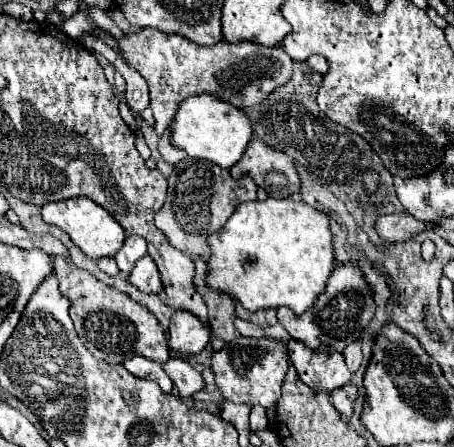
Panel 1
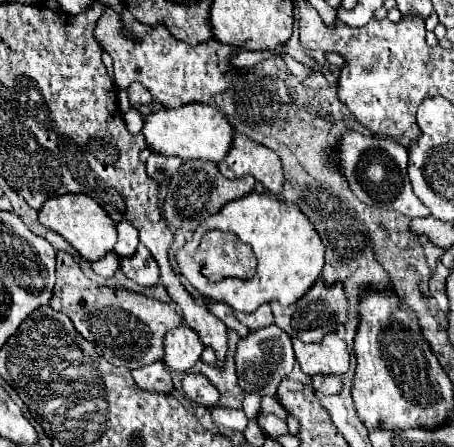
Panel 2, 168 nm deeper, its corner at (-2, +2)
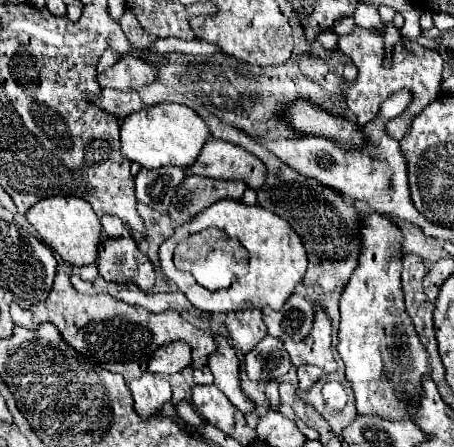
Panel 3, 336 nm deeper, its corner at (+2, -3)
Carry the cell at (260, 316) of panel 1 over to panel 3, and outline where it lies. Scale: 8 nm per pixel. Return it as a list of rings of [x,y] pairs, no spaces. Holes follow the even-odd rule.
[[[258,309],[228,313],[224,319],[224,325],[228,329],[228,335],[234,347],[240,349],[242,353],[252,351],[266,337],[266,325]]]

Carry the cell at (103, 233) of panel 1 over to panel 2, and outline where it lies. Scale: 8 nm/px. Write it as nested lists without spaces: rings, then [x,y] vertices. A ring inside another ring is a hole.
[[[66,194],[46,200],[38,212],[38,220],[42,226],[62,234],[88,262],[100,260],[104,254],[112,252],[114,244],[118,242],[114,220],[102,210],[102,206],[98,206],[98,202],[94,202],[94,198],[86,194]]]

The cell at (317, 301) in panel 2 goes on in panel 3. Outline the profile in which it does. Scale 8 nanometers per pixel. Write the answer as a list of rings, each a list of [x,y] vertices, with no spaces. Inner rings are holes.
[[[290,295],[282,309],[262,309],[262,319],[268,327],[268,333],[280,341],[302,341],[312,331],[314,309],[312,303],[300,295]]]

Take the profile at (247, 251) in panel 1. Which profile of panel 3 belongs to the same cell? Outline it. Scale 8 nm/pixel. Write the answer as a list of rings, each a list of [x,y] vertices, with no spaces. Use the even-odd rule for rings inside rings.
[[[222,199],[214,205],[210,205],[202,215],[196,215],[190,223],[176,227],[174,235],[168,237],[160,245],[160,265],[168,281],[172,281],[178,291],[186,295],[186,299],[200,311],[218,315],[218,313],[230,313],[230,311],[244,311],[244,309],[262,309],[262,307],[272,307],[280,309],[284,301],[294,293],[294,287],[302,281],[306,273],[306,251],[300,241],[300,237],[294,233],[294,229],[284,221],[284,218],[276,215],[272,211],[266,211],[258,205],[244,205],[242,201],[232,201],[232,199]],[[208,227],[220,227],[224,229],[232,239],[238,239],[244,243],[248,255],[250,255],[250,269],[244,277],[234,279],[234,287],[228,289],[218,289],[218,291],[208,291],[196,283],[196,279],[180,269],[174,267],[172,263],[172,251],[180,239],[186,237],[186,233],[200,233],[202,229]]]

